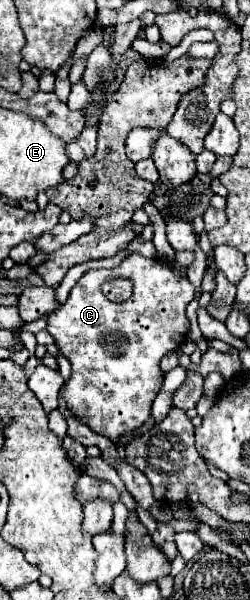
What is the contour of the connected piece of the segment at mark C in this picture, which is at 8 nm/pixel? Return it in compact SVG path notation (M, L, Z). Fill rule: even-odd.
M130 254L116 268L98 268L84 272L82 278L70 290L66 304L62 304L62 308L48 316L48 332L56 340L58 350L72 364L72 374L60 390L68 410L72 410L74 416L84 420L84 424L92 432L110 440L118 440L122 434L140 428L150 418L152 400L162 386L162 372L158 368L160 358L168 352L178 350L178 346L184 342L190 328L190 322L186 318L186 306L194 298L196 288L188 282L188 278L174 274L172 268L160 258L144 258L140 254ZM118 276L130 278L134 284L130 300L122 304L110 302L100 290L104 280Z

